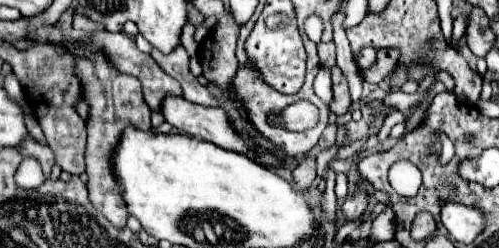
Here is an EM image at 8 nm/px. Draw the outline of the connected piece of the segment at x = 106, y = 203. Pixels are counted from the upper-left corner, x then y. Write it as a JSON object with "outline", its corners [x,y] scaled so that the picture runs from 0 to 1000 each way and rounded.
{"outline":[[[154,238],[154,302],[162,302],[166,335],[166,399],[178,415],[182,456],[174,488],[174,609],[170,609],[170,657],[174,657],[174,754],[178,754],[178,802],[186,835],[234,923],[246,923],[255,907],[255,851],[242,819],[242,778],[234,770],[234,746],[226,738],[226,714],[218,706],[218,609],[226,609],[226,577],[234,577],[234,544],[267,496],[283,520],[303,520],[303,431],[291,415],[283,375],[283,335],[263,302],[234,302],[226,270],[210,254],[210,238]]]}

